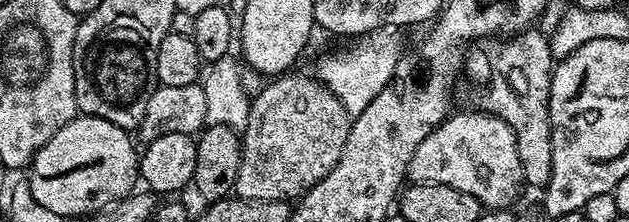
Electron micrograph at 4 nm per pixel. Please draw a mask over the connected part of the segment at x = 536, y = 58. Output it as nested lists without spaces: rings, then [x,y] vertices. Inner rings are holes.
[[[537,28],[522,30],[520,34],[506,37],[498,50],[489,54],[490,63],[497,62],[493,72],[501,70],[505,74],[505,82],[509,82],[509,90],[529,106],[533,98],[537,98],[537,90],[541,90],[541,110],[501,110],[501,118],[515,132],[515,140],[519,148],[519,160],[525,173],[528,185],[543,188],[551,180],[551,116],[549,115],[549,93],[551,92],[551,76],[555,59],[549,47],[548,37],[540,34]]]

